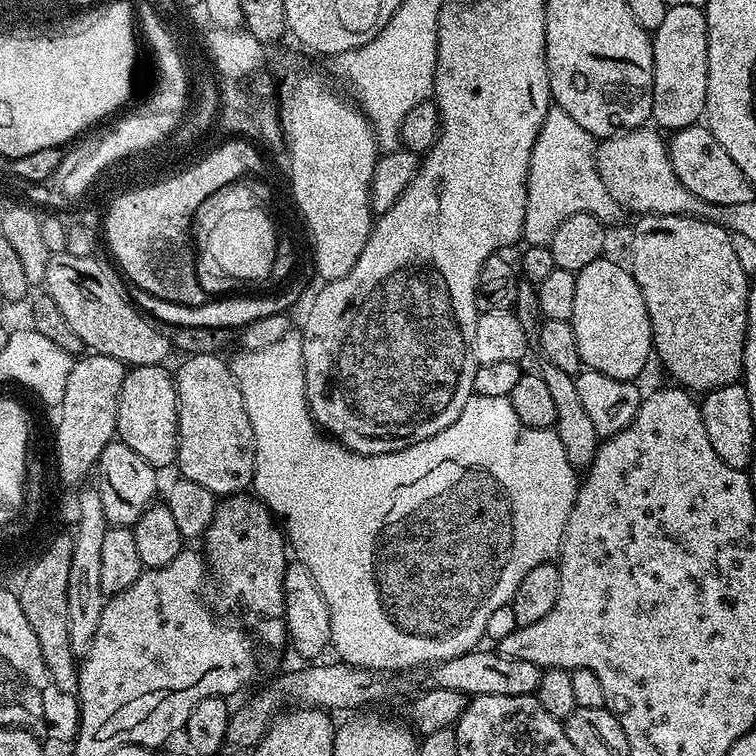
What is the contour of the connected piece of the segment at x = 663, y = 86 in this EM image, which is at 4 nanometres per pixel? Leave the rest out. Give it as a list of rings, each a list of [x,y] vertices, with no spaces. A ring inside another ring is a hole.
[[[669,6],[666,18],[662,18],[662,26],[658,26],[651,33],[651,37],[654,54],[652,120],[661,129],[689,128],[703,117],[706,102],[708,31],[704,9],[694,6]]]

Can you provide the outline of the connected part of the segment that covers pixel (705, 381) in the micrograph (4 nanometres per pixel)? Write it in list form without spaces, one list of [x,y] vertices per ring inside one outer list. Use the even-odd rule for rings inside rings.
[[[678,214],[641,215],[640,220],[632,228],[632,264],[630,271],[638,282],[638,290],[642,290],[642,298],[646,302],[646,310],[650,314],[652,327],[652,347],[655,359],[664,363],[664,368],[673,376],[675,383],[685,390],[696,394],[707,394],[715,388],[727,384],[735,384],[744,375],[744,343],[748,329],[748,290],[750,276],[738,266],[738,258],[734,254],[734,246],[730,246],[730,234],[722,227],[709,220],[701,220],[698,216],[679,216]]]

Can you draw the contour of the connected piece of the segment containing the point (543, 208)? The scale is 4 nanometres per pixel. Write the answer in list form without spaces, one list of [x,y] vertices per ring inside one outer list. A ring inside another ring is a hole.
[[[555,106],[549,108],[538,138],[534,138],[534,148],[530,154],[528,171],[528,193],[526,194],[526,218],[524,219],[525,245],[551,245],[554,230],[574,214],[596,216],[605,226],[612,226],[626,216],[624,209],[606,194],[602,178],[596,169],[597,141],[566,110]]]

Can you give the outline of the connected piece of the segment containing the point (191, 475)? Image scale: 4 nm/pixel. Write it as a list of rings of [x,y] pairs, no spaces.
[[[198,354],[197,356],[184,356],[181,359],[180,369],[175,369],[174,379],[176,393],[178,394],[178,454],[176,455],[175,467],[180,468],[179,475],[190,482],[198,482],[198,486],[206,486],[216,497],[235,496],[243,493],[249,487],[254,478],[254,466],[256,465],[256,443],[254,442],[254,430],[250,426],[250,418],[246,414],[246,406],[242,402],[242,390],[240,383],[234,378],[232,365],[220,354]]]

